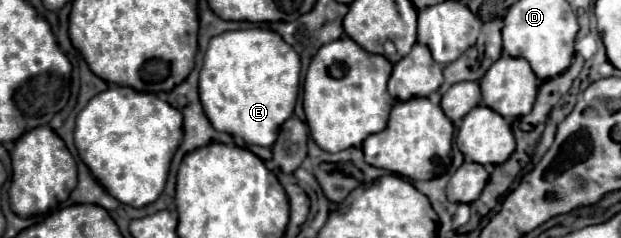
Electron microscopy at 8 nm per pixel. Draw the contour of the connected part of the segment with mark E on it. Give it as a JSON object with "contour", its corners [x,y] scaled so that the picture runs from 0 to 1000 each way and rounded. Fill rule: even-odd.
{"contour":[[[401,118],[340,160],[320,311],[320,403],[353,555],[382,563],[398,605],[436,622],[452,521],[472,479],[481,395],[481,235],[436,122]]]}

